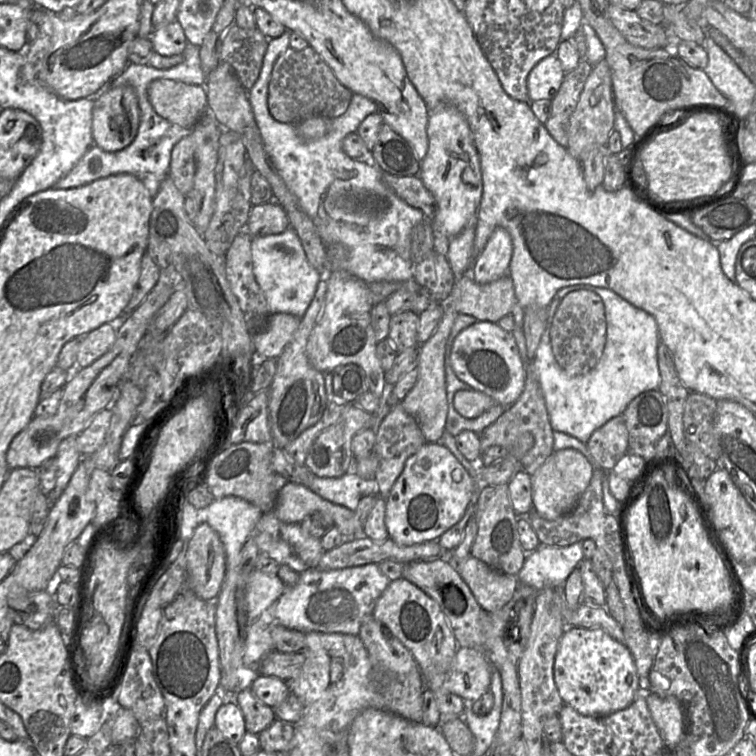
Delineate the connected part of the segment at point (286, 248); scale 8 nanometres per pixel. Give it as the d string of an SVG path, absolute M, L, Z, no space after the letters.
M288 227L275 235L251 238L253 273L267 301L269 314L288 313L302 317L307 311L320 280L327 280L328 269L320 273L307 260L297 233Z

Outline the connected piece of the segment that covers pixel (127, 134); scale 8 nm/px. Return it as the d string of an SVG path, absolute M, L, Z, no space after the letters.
M111 88L99 97L92 110L94 144L107 152L120 151L135 139L140 126L140 109L134 88Z

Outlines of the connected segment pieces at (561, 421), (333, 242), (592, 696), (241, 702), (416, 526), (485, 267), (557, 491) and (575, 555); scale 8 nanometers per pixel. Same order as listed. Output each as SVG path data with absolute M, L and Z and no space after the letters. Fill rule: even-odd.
M589 284L561 288L548 307L546 327L533 359L553 431L563 432L586 444L596 429L611 418L622 415L635 397L646 391L658 390L661 383L658 343L659 329L655 318L614 291ZM582 289L595 292L603 300L607 322L606 341L602 356L592 370L584 375L570 376L561 369L554 357L550 329L561 299L572 291Z
M291 31L269 39L259 77L248 91L248 99L254 119L260 132L266 153L288 189L297 197L302 209L313 221L324 244L328 258L328 268L345 271L366 283L378 281L409 282L413 280L411 262L411 237L413 229L424 222L424 213L399 198L382 180L382 170L376 165L367 165L349 157L342 149L342 141L349 133L357 132L361 122L378 107L371 99L353 94L347 110L329 122L328 132L320 139L307 141L297 132L297 124L275 120L268 108L268 87L275 61L289 47Z
M566 627L555 655L553 676L564 704L584 716L605 716L627 708L639 688L630 651L601 629Z
M242 687L234 696L227 698L233 698L240 707L247 732L260 734L276 719L273 708L257 698L250 687Z
M426 442L405 462L386 500L389 538L401 546L435 541L463 516L475 492L475 479L444 445Z
M497 227L483 251L475 258L470 268L471 277L480 284L503 277L508 274L512 254L510 233L503 227Z
M566 448L554 451L531 476L532 503L535 511L546 520L555 520L571 512L588 487L593 471L593 466L578 450Z
M582 541L569 546L540 545L526 559L517 578L519 584L540 591L545 588L563 589L570 573L584 559Z

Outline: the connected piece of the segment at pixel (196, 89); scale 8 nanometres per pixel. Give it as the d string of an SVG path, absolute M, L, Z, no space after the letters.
M158 79L149 84L147 94L159 116L185 129L193 128L207 112L207 92L204 86Z

